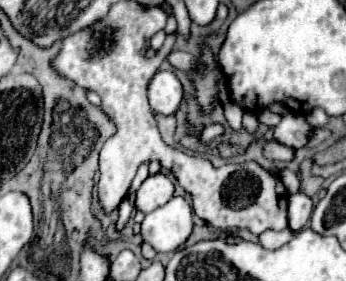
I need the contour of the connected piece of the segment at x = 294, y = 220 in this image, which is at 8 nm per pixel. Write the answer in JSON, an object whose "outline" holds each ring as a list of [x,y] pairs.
{"outline":[[[298,192],[294,196],[290,196],[290,202],[288,202],[288,226],[298,232],[300,228],[304,228],[312,216],[312,210],[314,210],[314,204],[312,200]]]}

